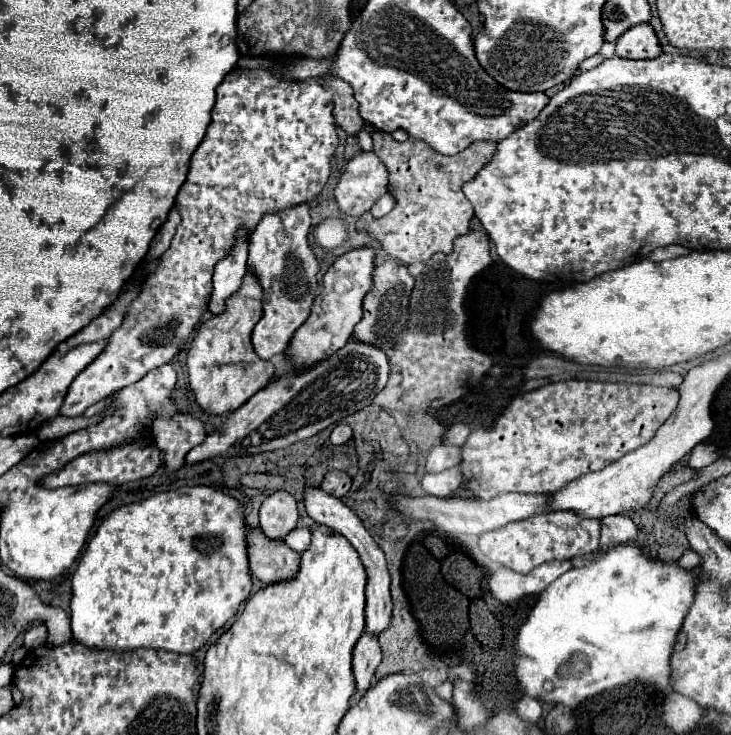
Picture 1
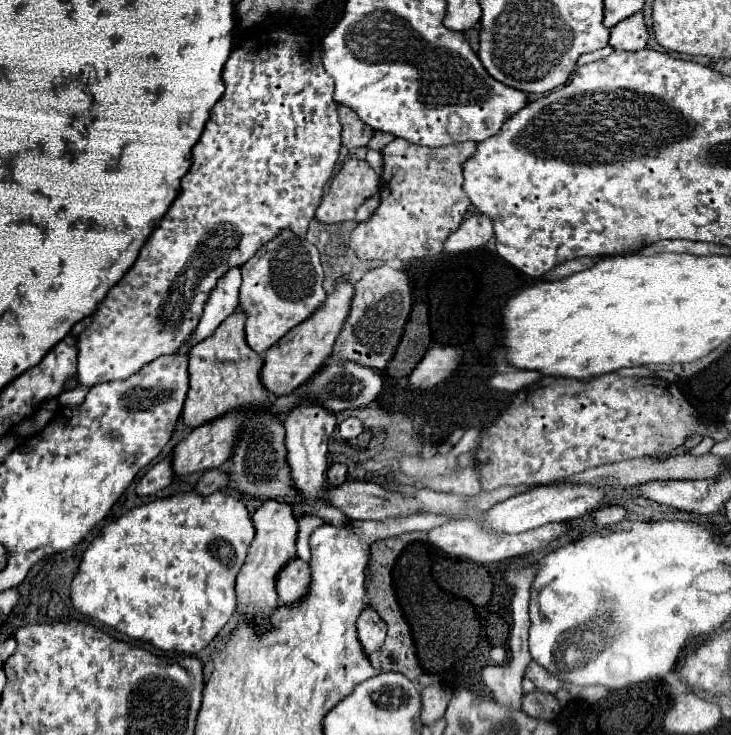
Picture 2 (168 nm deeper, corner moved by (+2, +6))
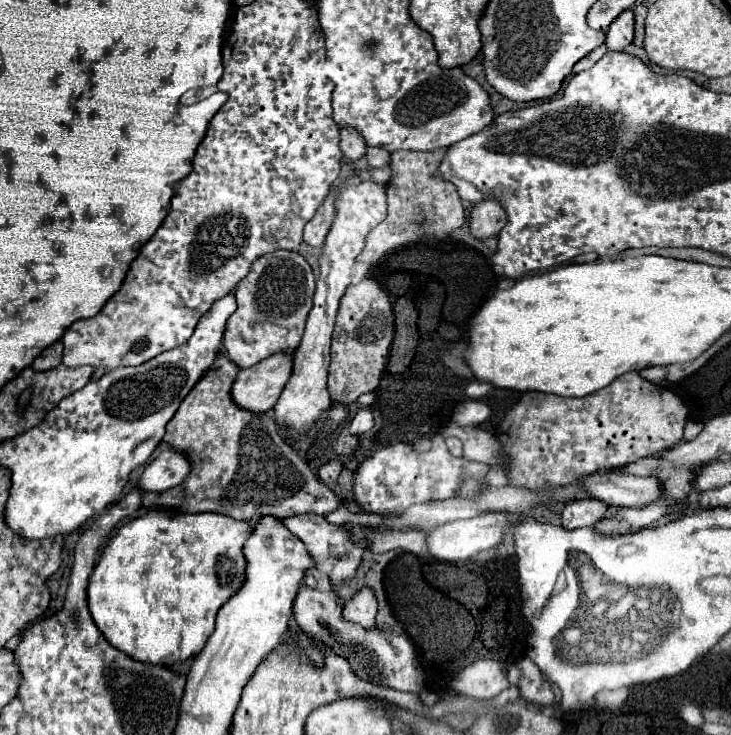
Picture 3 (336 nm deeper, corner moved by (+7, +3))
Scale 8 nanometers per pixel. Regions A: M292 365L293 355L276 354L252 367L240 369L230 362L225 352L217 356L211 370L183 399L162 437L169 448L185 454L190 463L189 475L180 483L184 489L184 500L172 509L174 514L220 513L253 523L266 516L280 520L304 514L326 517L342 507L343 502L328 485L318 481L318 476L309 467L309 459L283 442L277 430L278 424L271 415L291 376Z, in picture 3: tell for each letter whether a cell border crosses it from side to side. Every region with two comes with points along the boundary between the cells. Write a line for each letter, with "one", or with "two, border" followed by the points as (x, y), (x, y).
A: two, border (240, 369), (230, 384), (231, 401), (245, 410), (270, 413)

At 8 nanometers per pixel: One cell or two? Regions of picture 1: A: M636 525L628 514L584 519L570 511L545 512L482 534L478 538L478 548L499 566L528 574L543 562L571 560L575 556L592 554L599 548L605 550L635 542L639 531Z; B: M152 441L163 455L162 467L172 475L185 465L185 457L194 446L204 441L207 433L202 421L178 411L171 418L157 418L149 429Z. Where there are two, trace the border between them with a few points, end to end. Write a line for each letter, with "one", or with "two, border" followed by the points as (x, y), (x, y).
A: two, border (601, 519), (599, 522), (600, 547)
B: one

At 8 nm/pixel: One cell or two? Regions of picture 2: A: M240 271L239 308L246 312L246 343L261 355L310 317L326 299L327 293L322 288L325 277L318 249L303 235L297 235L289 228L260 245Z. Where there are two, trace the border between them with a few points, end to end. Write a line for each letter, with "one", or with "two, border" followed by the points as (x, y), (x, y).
A: one

